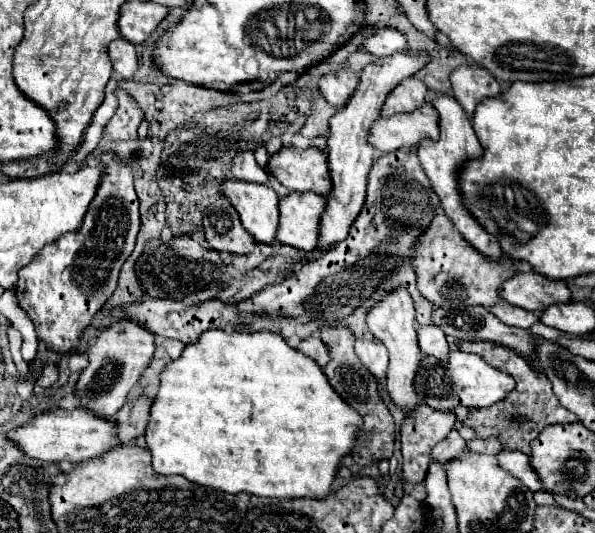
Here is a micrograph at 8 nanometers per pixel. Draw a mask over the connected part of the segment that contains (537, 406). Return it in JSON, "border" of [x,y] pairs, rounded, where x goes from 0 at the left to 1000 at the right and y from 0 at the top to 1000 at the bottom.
{"border":[[[771,642],[771,653],[778,660],[798,660],[805,668],[812,668],[812,675],[829,683],[842,698],[859,702],[866,709],[866,717],[869,717],[866,735],[872,735],[872,739],[855,739],[849,747],[849,754],[829,758],[822,765],[805,765],[805,769],[795,765],[792,769],[788,784],[778,795],[798,803],[805,822],[835,818],[849,837],[855,833],[855,841],[866,841],[866,844],[876,844],[876,848],[889,852],[889,829],[896,822],[903,822],[903,814],[916,799],[923,799],[923,795],[950,795],[950,792],[966,792],[970,788],[970,780],[963,780],[953,765],[946,765],[939,758],[936,743],[926,732],[923,713],[913,702],[906,709],[906,702],[886,683],[886,675],[876,664],[869,664],[869,660],[862,660],[862,657],[849,653],[849,649],[829,645],[829,642]]]}

